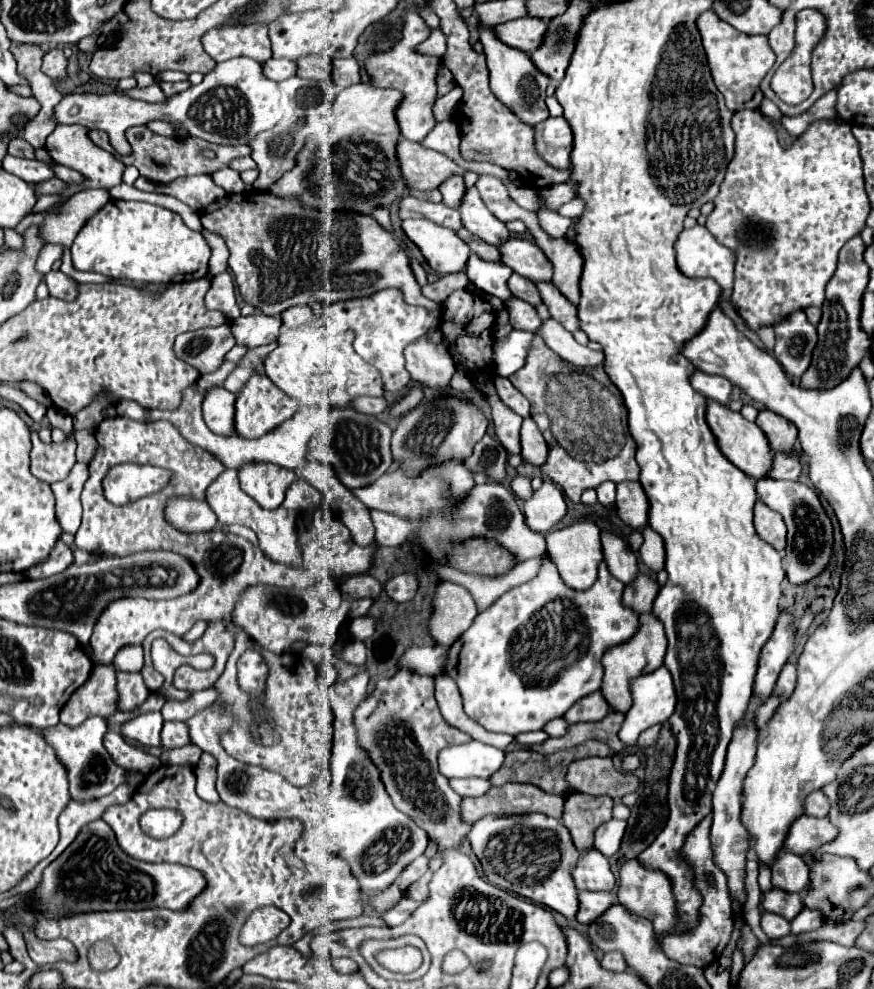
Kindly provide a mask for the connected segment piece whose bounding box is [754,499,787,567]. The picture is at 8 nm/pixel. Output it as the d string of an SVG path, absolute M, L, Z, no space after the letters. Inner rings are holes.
M760 499L754 505L754 527L756 533L768 541L774 549L777 549L782 555L783 567L785 567L785 547L787 528L784 525L782 515L778 515L776 511L768 509Z

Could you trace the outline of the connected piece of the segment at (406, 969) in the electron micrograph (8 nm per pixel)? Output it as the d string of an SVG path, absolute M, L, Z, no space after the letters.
M398 947L382 951L382 959L390 959L390 969L396 973L410 973L416 971L422 963L422 955L416 947Z

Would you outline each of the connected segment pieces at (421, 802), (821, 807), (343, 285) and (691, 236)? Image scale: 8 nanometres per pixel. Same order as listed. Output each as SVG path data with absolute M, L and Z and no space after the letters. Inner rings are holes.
M396 673L390 679L380 679L382 697L378 705L364 701L356 707L354 725L356 737L362 751L380 771L382 785L392 797L398 811L408 815L428 837L434 837L444 847L458 847L460 839L466 837L470 825L458 817L460 795L448 785L448 779L436 771L436 755L448 745L460 745L472 737L446 723L438 711L434 699L434 679L418 677L412 673Z
M812 791L804 801L804 815L812 817L826 817L828 813L828 799L822 791Z
M256 191L256 201L248 195L226 195L224 199L214 201L212 205L200 209L200 221L202 225L208 225L208 231L220 235L226 241L230 251L228 263L244 301L264 311L266 315L278 317L282 311L294 305L312 305L314 301L346 301L350 291L354 297L366 297L388 287L400 289L408 305L418 305L430 311L440 307L422 295L420 285L412 273L406 247L394 239L392 231L382 229L374 217L354 211L320 215L318 209L304 207L298 197L278 197L268 191Z
M696 225L696 227L692 227L692 229L684 229L684 231L678 235L678 239L676 239L676 243L674 243L674 249L676 249L678 269L680 269L686 277L692 277L692 279L694 279L694 277L710 277L710 279L714 279L714 281L722 287L722 295L720 295L716 307L720 307L722 313L726 313L726 315L734 321L734 325L738 327L738 331L744 333L758 349L766 351L766 347L764 347L764 343L760 341L758 333L756 333L754 329L750 329L750 325L746 325L746 321L734 311L734 307L732 307L732 303L730 303L732 285L734 285L734 255L732 255L726 247L718 245L718 241L716 241L716 239L710 235L710 231L708 231L706 227L702 227L702 225Z

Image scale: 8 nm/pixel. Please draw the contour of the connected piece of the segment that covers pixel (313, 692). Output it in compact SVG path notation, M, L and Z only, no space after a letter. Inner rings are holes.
M236 629L236 647L228 657L226 669L218 681L220 697L216 703L228 703L230 709L238 715L238 725L226 733L226 747L232 757L244 763L252 763L264 769L270 769L274 773L280 773L286 781L292 785L304 787L312 783L322 771L330 765L332 755L332 731L334 731L334 713L328 702L328 688L334 684L338 677L338 671L331 666L327 677L320 678L317 667L313 664L312 669L305 669L307 664L312 663L303 657L294 655L294 652L286 651L280 655L264 653L264 661L268 663L268 677L264 685L264 705L272 711L270 721L274 725L274 731L278 733L278 745L262 745L256 743L252 737L252 697L244 693L238 687L238 671L236 663L244 649L256 649L254 641L250 641L250 635L242 629Z

